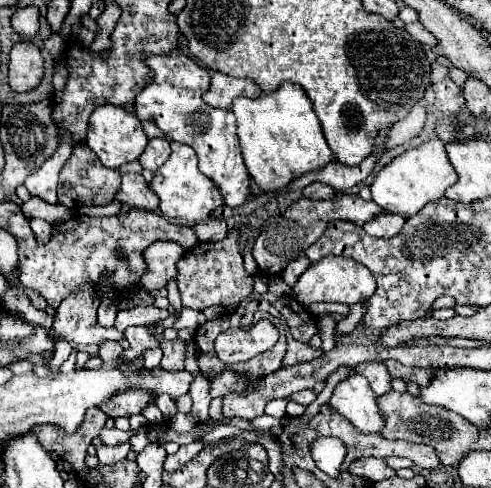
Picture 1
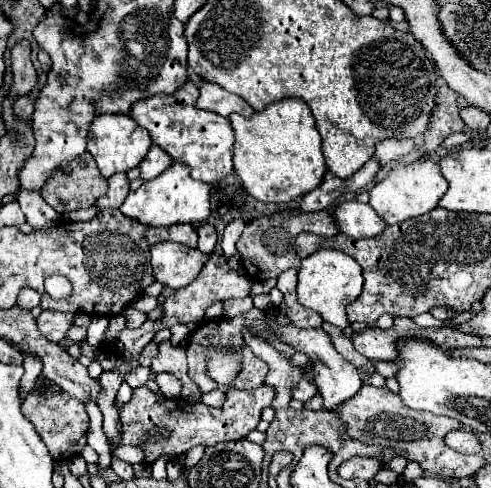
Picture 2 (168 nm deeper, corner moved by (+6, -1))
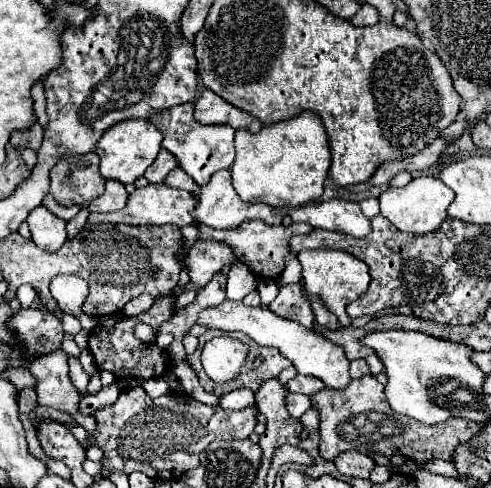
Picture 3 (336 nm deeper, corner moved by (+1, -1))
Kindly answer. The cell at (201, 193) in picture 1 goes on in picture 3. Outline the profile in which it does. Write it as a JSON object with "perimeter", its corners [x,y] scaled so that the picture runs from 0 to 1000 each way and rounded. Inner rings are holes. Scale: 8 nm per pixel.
{"perimeter":[[[305,377],[297,385],[273,389],[261,402],[257,422],[240,434],[228,434],[228,439],[183,434],[179,463],[191,463],[191,459],[269,459],[269,463],[285,463],[285,459],[318,459],[318,463],[358,459],[363,467],[371,467],[371,463],[391,459],[391,426],[395,426],[395,406],[383,393],[338,385],[334,377]]]}

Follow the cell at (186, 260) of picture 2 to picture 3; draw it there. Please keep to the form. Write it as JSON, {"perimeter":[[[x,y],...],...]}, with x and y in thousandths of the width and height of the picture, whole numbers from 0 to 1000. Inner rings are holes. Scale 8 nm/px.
{"perimeter":[[[399,496],[379,520],[379,541],[387,549],[383,566],[399,586],[420,586],[436,561],[456,557],[477,537],[493,537],[477,512],[456,496]]]}

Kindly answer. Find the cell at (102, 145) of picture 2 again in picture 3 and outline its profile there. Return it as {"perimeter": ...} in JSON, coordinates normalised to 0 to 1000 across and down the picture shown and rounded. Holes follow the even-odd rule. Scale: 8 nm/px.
{"perimeter":[[[253,246],[248,254],[220,262],[196,295],[196,316],[204,320],[204,357],[248,377],[277,373],[322,320],[330,303],[330,283],[330,270],[305,246]]]}

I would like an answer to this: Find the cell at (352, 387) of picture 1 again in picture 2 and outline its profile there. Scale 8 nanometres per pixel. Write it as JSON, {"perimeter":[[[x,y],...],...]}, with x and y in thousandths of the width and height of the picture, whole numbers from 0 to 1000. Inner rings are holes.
{"perimeter":[[[597,664],[593,668],[576,668],[576,672],[564,672],[564,684],[576,701],[601,709],[601,717],[609,721],[621,721],[629,730],[629,738],[637,742],[637,766],[642,766],[642,787],[658,811],[658,836],[662,840],[686,840],[686,832],[695,832],[699,824],[715,820],[731,795],[735,795],[735,770],[727,762],[727,754],[711,742],[703,742],[686,717],[678,713],[674,697],[670,697],[670,684],[654,672],[642,672],[642,676],[617,676],[617,672],[601,672]]]}

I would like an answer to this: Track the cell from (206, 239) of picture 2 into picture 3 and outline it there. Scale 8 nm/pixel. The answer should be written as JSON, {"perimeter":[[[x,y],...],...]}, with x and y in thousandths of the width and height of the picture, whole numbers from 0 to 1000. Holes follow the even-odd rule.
{"perimeter":[[[530,451],[497,455],[497,459],[468,467],[468,471],[436,471],[436,467],[424,467],[415,459],[399,459],[399,455],[395,455],[395,463],[403,467],[403,492],[424,492],[420,484],[428,484],[432,492],[464,496],[468,508],[477,508],[477,516],[485,516],[485,525],[493,525],[517,549],[517,561],[525,570],[550,570],[550,574],[566,570],[578,553],[578,525],[591,512],[591,488],[603,484],[603,480],[631,480],[640,471],[627,459],[546,463],[546,459],[534,459]],[[420,475],[428,475],[428,480],[420,480]]]}

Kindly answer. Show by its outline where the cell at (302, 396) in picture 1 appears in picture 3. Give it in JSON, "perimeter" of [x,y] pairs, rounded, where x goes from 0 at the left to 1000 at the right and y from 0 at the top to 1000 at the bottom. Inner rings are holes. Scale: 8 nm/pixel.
{"perimeter":[[[603,766],[587,787],[582,795],[591,803],[607,803],[607,807],[623,807],[623,811],[635,811],[640,803],[652,803],[660,795],[656,779],[652,775],[640,775],[640,770],[619,770],[619,766]]]}

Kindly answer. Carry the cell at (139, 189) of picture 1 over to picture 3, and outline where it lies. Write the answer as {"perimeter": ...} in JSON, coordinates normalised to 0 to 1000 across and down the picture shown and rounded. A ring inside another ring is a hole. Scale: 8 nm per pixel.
{"perimeter":[[[216,369],[216,389],[200,406],[191,406],[179,418],[179,430],[187,434],[236,434],[257,418],[261,393],[257,385],[236,369]]]}

